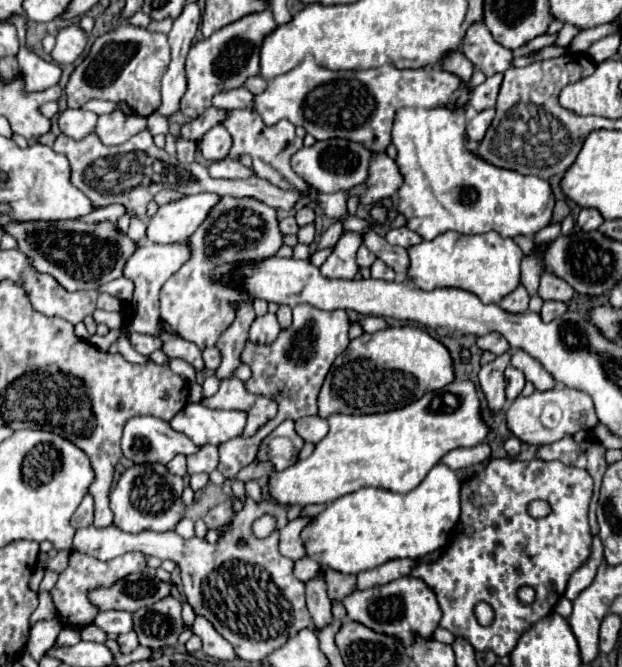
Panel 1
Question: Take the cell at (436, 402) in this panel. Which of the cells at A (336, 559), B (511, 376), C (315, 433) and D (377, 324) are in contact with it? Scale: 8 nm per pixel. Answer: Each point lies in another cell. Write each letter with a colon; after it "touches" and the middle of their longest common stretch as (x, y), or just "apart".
A: touches (385, 488)
B: apart
C: touches (325, 434)
D: apart

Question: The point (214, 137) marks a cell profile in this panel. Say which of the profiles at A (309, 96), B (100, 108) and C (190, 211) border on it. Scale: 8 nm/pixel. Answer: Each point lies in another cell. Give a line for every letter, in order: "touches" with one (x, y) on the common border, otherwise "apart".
A: apart
B: apart
C: apart

